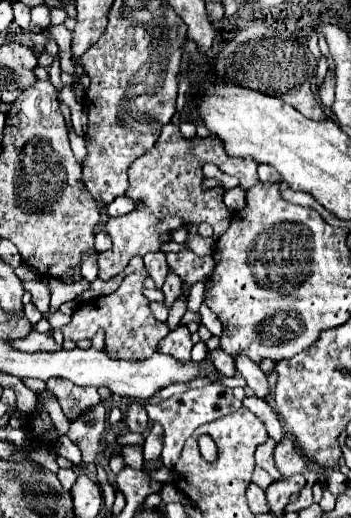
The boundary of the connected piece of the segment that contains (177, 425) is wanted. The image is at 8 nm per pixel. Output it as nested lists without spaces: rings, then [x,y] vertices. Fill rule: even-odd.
[[[206,385],[202,389],[190,389],[182,395],[174,395],[166,401],[160,401],[158,405],[150,405],[146,403],[146,411],[148,411],[148,417],[156,423],[160,423],[164,427],[164,449],[162,449],[162,463],[164,467],[172,469],[172,465],[176,465],[178,457],[180,457],[180,451],[186,443],[186,439],[196,431],[196,427],[200,427],[202,423],[210,423],[218,417],[224,417],[236,409],[240,409],[242,403],[238,399],[234,399],[232,395],[232,389],[224,387],[224,385]]]

